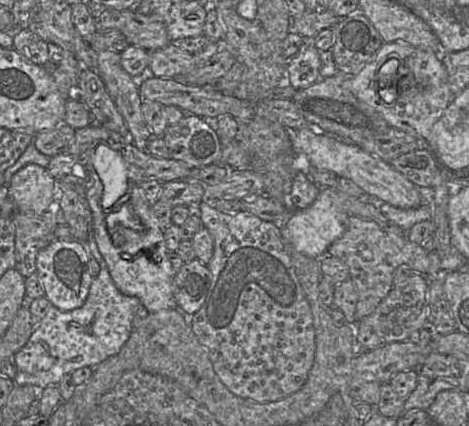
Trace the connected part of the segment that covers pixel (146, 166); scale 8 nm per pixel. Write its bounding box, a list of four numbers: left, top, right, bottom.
[100,142,194,184]

